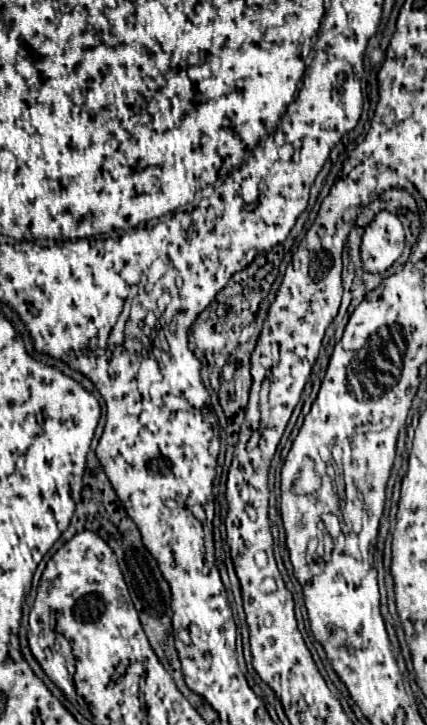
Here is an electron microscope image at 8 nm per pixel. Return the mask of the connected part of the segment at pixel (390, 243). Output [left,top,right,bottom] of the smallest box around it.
[360,212,404,272]

